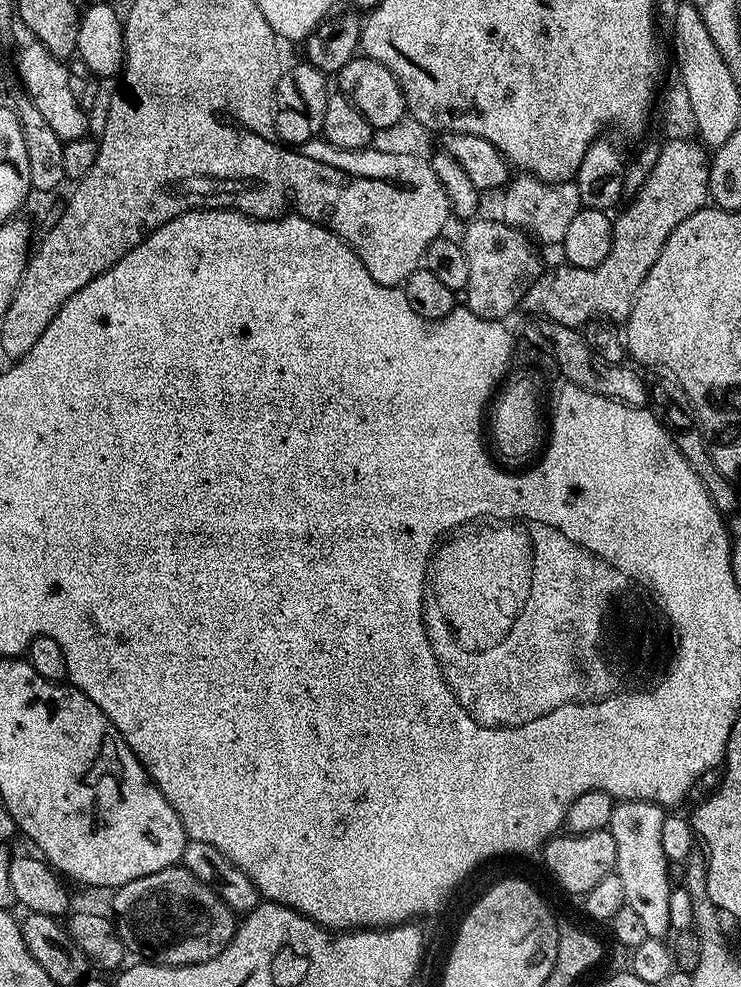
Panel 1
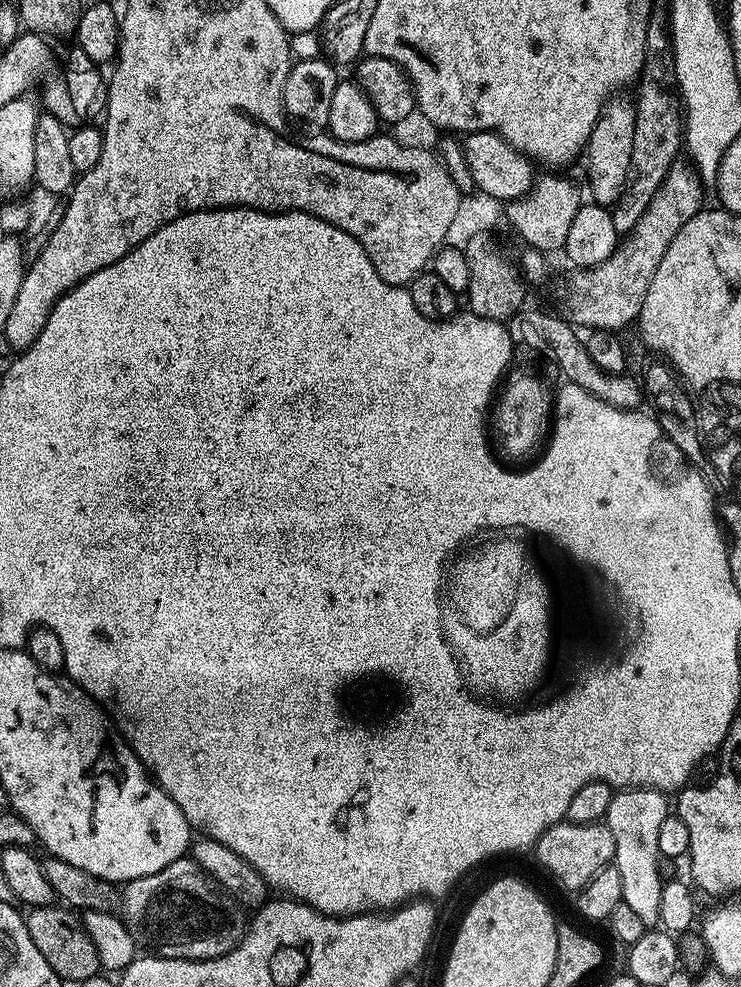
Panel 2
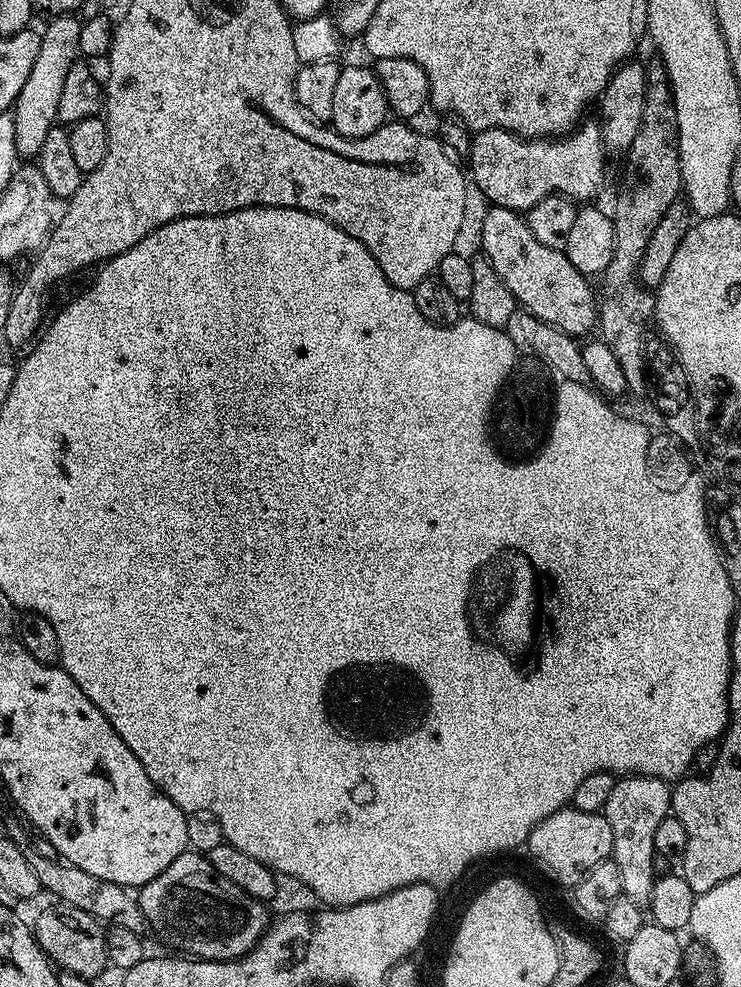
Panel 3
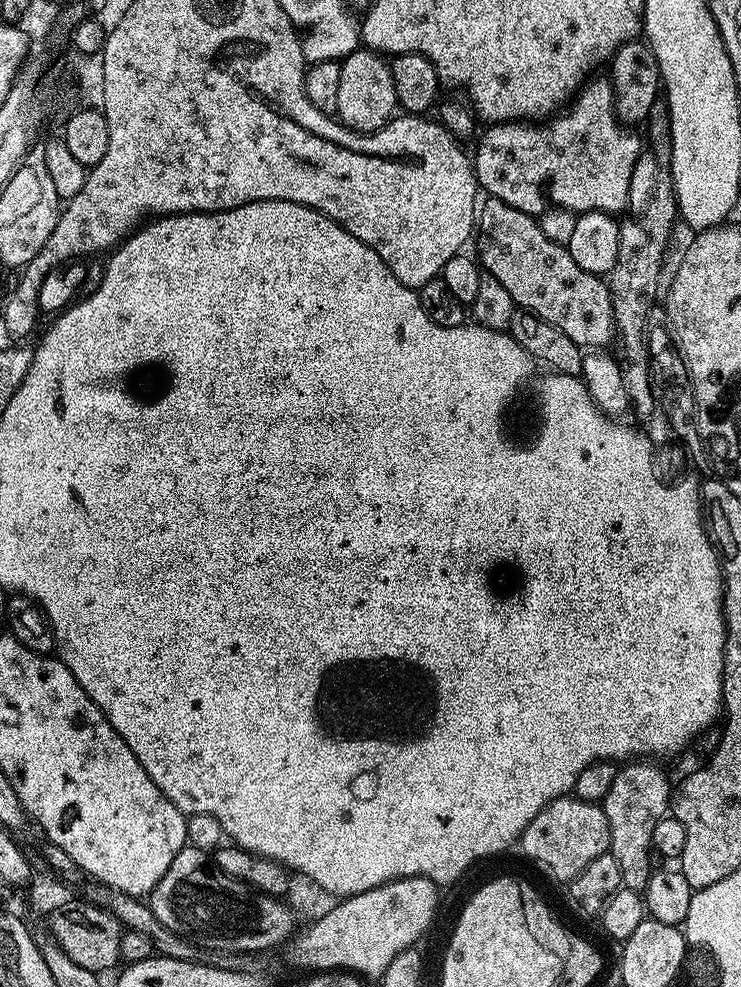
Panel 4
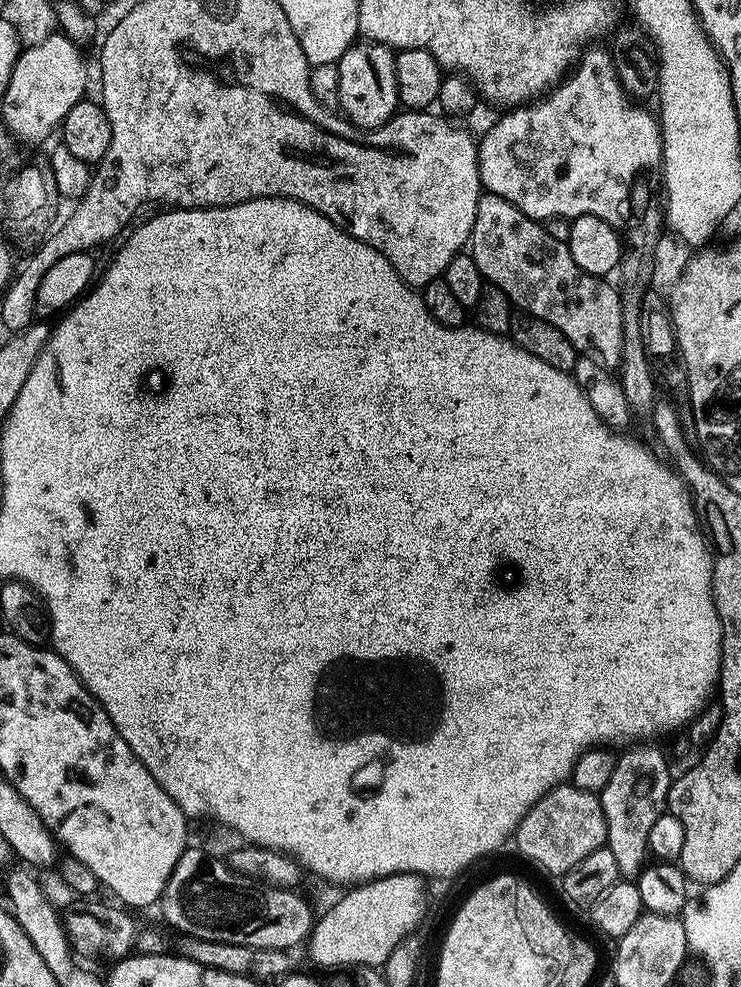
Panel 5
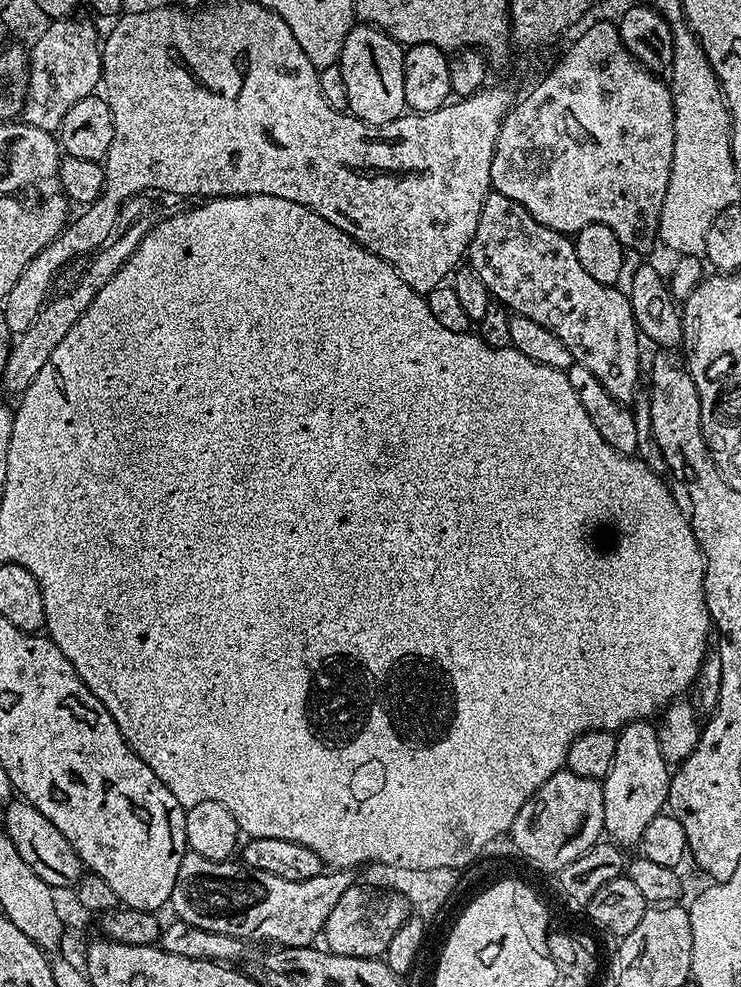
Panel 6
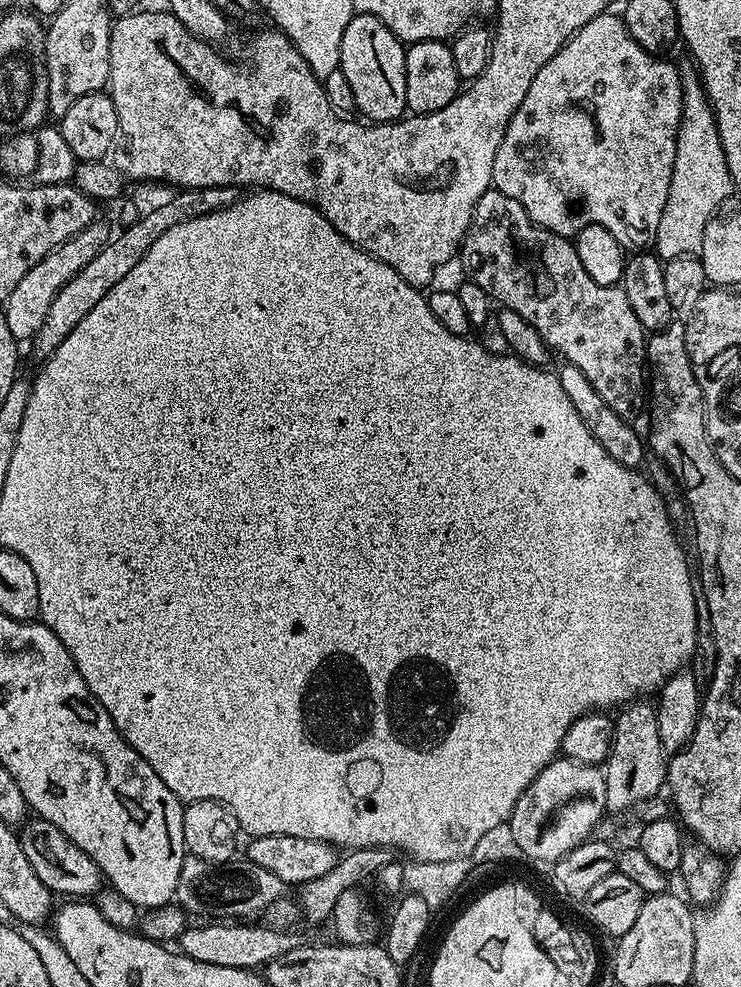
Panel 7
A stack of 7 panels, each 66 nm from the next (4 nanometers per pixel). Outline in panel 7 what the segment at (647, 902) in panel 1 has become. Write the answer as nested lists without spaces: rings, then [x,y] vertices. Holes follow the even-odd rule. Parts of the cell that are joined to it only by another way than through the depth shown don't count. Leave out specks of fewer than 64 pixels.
[[[633,702],[619,709],[614,720],[614,738],[612,749],[606,763],[603,765],[604,777],[606,778],[606,802],[607,811],[624,812],[635,804],[644,804],[651,796],[656,796],[666,784],[666,753],[658,734],[657,709],[648,702]]]

